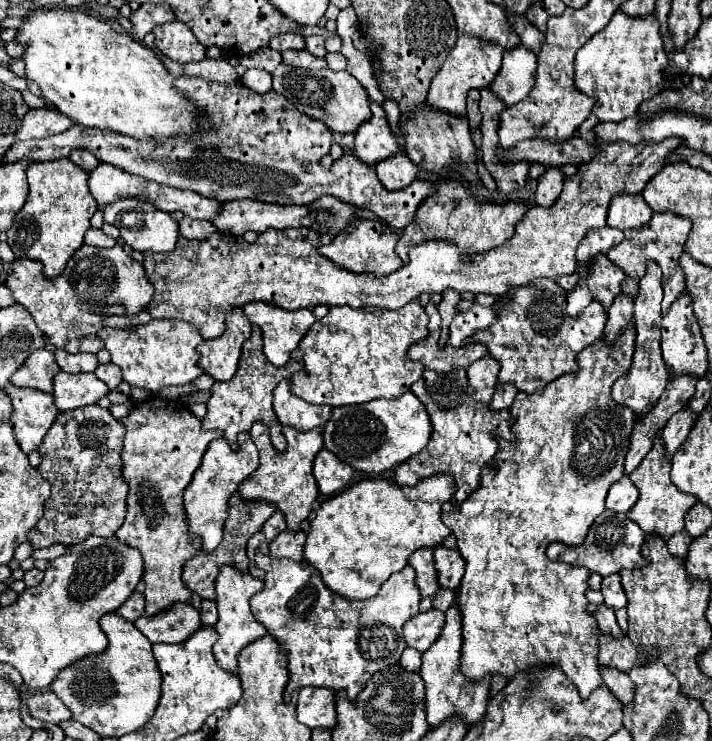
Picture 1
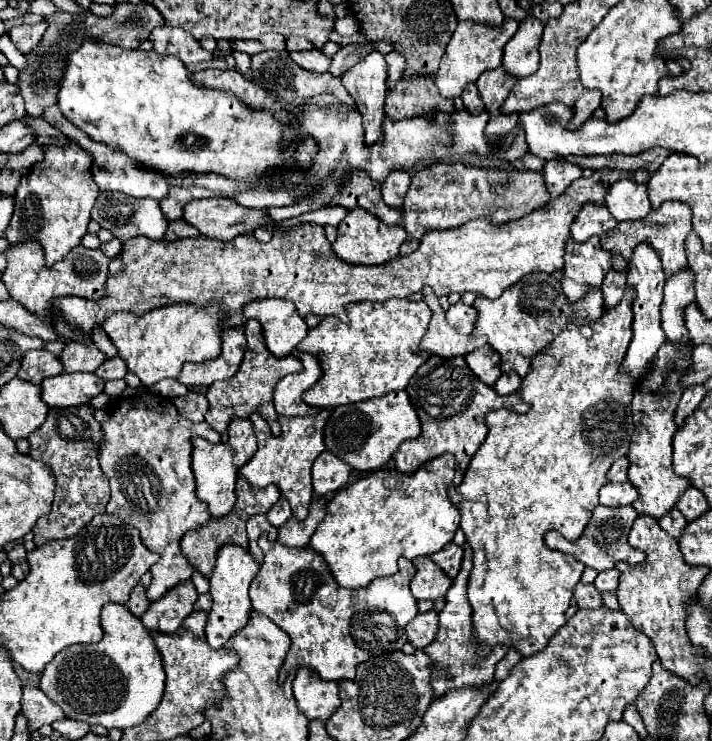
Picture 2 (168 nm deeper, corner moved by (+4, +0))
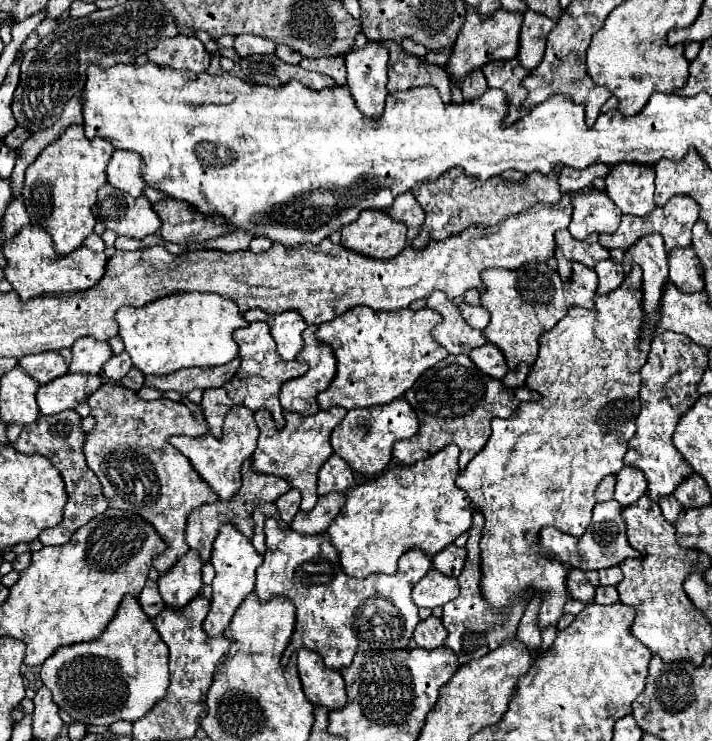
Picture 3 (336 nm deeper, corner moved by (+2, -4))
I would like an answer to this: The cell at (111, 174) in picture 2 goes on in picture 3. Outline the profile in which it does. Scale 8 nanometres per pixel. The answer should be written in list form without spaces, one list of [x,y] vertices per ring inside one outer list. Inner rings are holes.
[[[115,150],[107,166],[107,180],[113,188],[131,196],[141,196],[145,182],[141,180],[141,156],[129,150]]]

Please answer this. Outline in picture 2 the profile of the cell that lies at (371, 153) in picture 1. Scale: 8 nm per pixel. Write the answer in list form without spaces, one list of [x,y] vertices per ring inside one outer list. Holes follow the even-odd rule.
[[[371,52],[351,70],[347,70],[341,80],[347,92],[353,96],[357,110],[363,116],[365,128],[365,142],[377,144],[383,140],[383,120],[385,120],[385,78],[387,78],[387,64],[383,54]]]

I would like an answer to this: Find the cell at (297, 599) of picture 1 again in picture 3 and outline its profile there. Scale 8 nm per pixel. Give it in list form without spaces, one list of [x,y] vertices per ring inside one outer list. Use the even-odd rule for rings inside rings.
[[[269,518],[265,522],[265,536],[267,536],[267,550],[263,564],[257,568],[257,584],[255,584],[255,594],[259,596],[261,602],[267,602],[271,596],[283,594],[287,596],[295,608],[297,608],[297,622],[295,622],[295,632],[293,632],[291,642],[286,648],[281,658],[281,664],[285,667],[294,652],[301,648],[309,648],[317,652],[327,668],[341,670],[351,664],[353,656],[359,650],[399,650],[407,648],[413,630],[419,622],[417,606],[411,600],[411,588],[431,570],[431,558],[421,552],[421,548],[411,548],[405,552],[399,560],[399,568],[393,576],[389,574],[371,574],[363,580],[351,578],[343,572],[339,564],[339,554],[335,546],[331,544],[327,534],[315,534],[315,536],[305,536],[295,532],[293,528],[279,528],[279,524]]]

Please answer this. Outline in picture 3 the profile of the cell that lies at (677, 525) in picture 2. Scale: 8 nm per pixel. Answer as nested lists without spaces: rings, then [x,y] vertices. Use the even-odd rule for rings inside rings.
[[[671,494],[671,496],[663,496],[659,498],[659,506],[661,506],[661,512],[663,516],[669,520],[669,522],[675,522],[677,514],[681,512],[681,504],[677,502],[677,498]]]

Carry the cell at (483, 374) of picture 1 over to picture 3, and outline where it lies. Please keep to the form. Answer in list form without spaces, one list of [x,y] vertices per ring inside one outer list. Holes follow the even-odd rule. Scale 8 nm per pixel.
[[[491,342],[483,344],[481,348],[475,348],[469,354],[469,358],[477,364],[477,368],[481,368],[485,374],[489,374],[491,378],[497,378],[497,380],[501,380],[509,370],[503,352]]]

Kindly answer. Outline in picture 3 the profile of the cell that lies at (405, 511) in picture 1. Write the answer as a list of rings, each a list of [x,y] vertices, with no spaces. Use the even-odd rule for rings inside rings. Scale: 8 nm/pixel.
[[[449,444],[411,466],[393,466],[347,494],[341,514],[337,514],[327,530],[347,576],[365,578],[375,572],[393,574],[403,552],[417,546],[433,556],[471,528],[471,500],[465,490],[455,486],[459,474],[457,458],[457,444]]]

